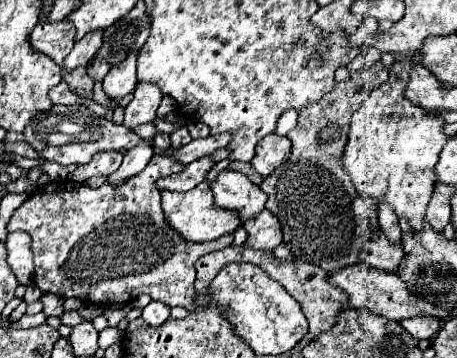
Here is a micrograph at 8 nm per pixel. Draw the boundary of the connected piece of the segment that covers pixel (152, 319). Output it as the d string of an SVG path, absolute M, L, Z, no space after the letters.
M151 301L151 303L143 309L143 319L145 319L149 325L157 327L157 325L163 325L163 323L169 319L169 313L171 313L171 309L169 309L167 305L161 305L159 301Z

